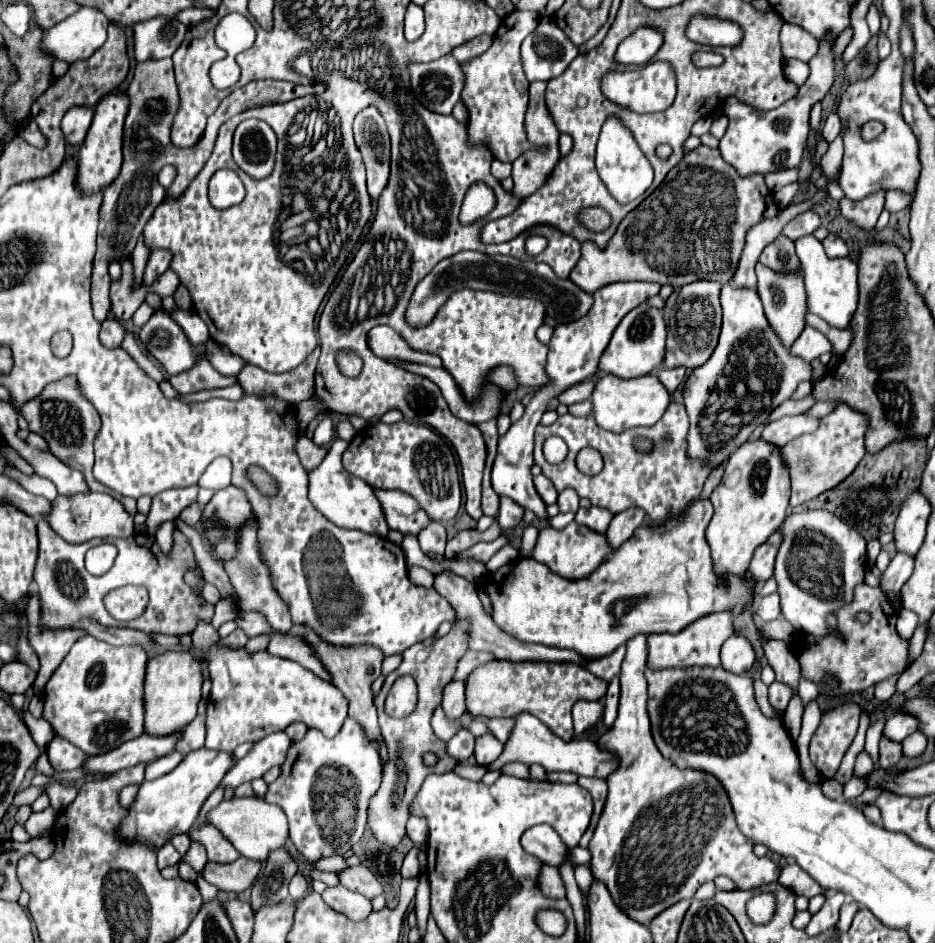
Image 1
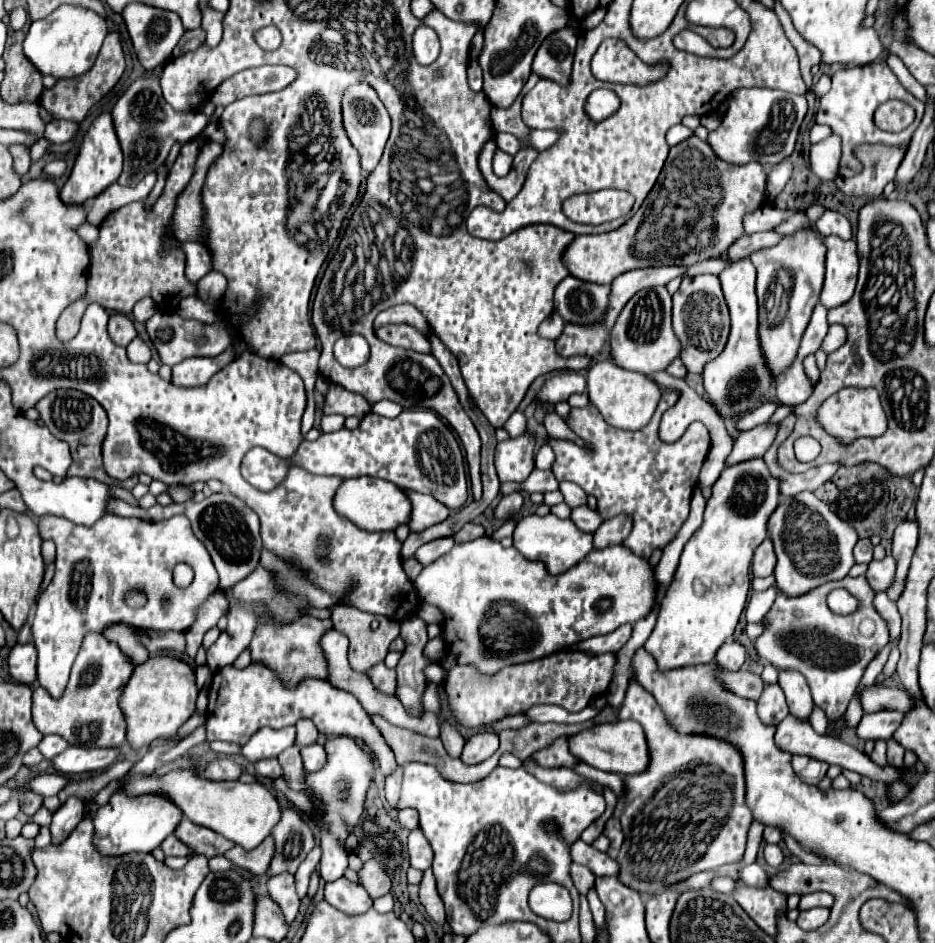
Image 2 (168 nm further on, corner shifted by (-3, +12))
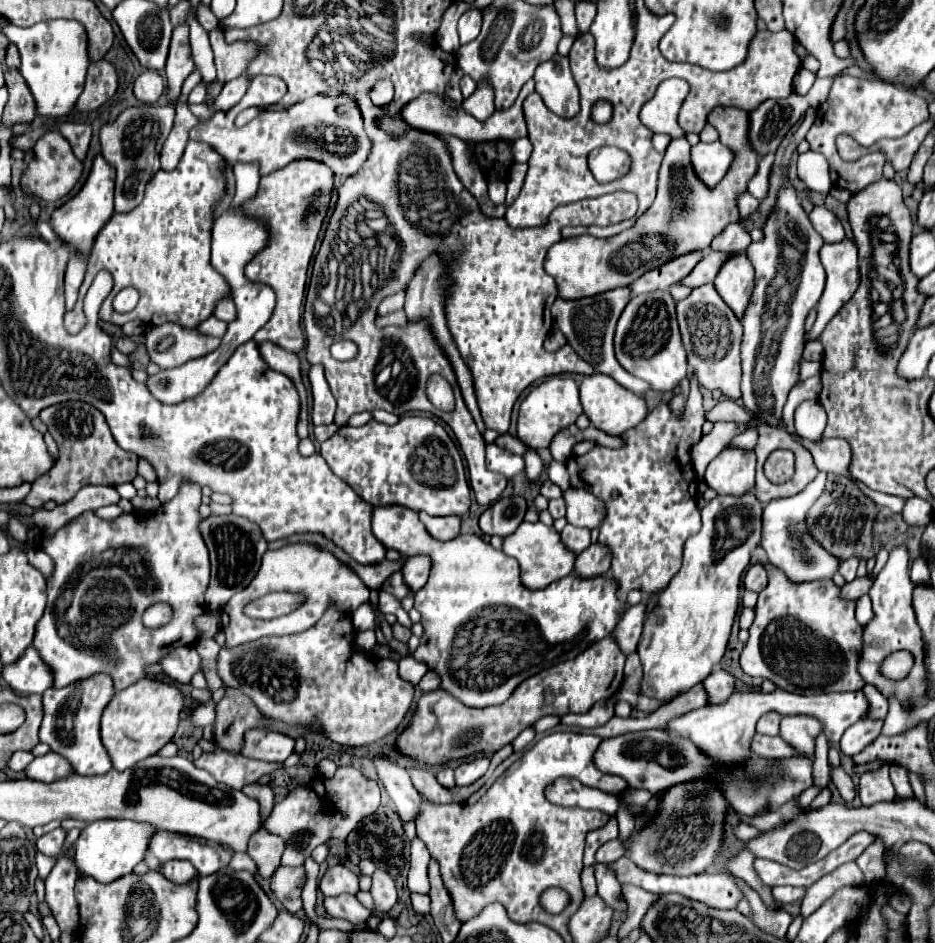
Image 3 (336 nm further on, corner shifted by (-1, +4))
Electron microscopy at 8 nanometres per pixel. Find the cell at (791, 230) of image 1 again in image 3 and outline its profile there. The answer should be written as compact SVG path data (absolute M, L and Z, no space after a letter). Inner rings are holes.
M741 220L741 222L727 226L721 232L721 236L715 238L713 248L723 250L723 252L745 252L749 244L751 244L751 236L749 236L749 230L745 228L743 220Z

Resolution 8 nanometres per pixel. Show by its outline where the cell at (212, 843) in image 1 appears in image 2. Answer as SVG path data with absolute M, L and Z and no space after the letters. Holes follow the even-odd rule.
M185 818L175 828L173 836L177 836L183 844L187 844L191 852L203 854L207 858L221 856L221 854L225 854L227 850L231 850L235 846L231 840L225 840L223 836L217 836L215 832L209 832L209 828L189 824L189 820L185 820Z

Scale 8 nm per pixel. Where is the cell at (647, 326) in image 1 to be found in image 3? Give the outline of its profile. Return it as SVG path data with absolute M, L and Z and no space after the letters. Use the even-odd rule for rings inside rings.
M669 290L641 294L629 300L615 330L615 356L633 376L645 380L653 390L673 390L687 376L687 358L675 320L675 300Z

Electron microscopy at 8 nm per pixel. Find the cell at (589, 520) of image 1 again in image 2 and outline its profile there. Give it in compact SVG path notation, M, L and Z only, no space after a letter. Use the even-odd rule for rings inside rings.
M589 506L575 508L575 510L571 512L571 520L573 520L573 524L575 524L579 530L589 532L589 534L593 534L593 532L599 528L599 524L603 522L601 516L597 516L597 512L591 510Z

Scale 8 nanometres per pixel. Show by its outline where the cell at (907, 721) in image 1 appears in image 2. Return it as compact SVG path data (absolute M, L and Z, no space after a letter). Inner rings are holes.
M881 710L873 714L863 714L861 722L855 728L855 734L859 740L889 740L891 734L897 730L897 724L901 724L901 712L895 710Z

